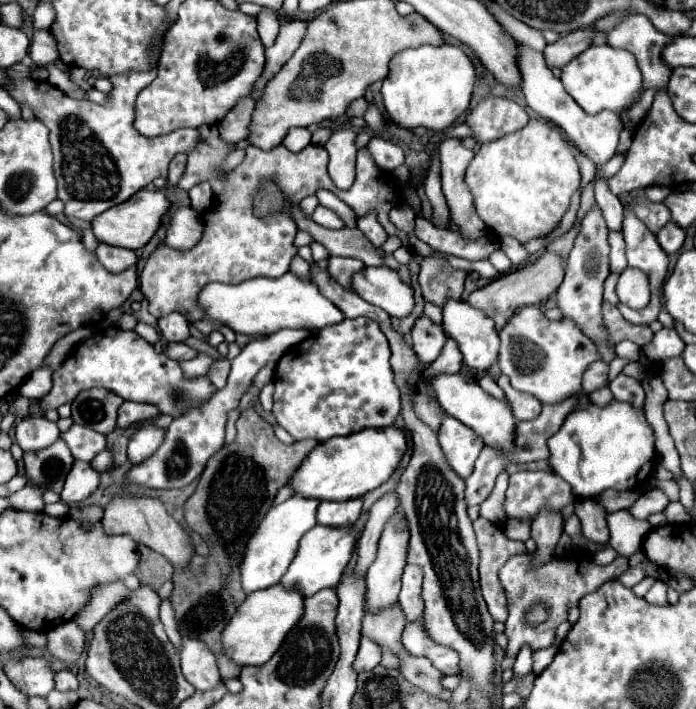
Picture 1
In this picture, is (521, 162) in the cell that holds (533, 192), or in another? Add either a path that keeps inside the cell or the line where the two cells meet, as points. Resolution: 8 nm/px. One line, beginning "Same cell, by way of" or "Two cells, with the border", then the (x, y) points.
Same cell, by way of (531, 177)

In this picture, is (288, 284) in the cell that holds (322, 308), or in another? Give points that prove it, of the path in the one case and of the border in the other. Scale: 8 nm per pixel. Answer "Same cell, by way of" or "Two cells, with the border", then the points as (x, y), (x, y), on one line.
Same cell, by way of (305, 294)

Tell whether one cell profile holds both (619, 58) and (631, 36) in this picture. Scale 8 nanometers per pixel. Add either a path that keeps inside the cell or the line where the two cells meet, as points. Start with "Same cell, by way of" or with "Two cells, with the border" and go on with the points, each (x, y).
Two cells, with the border (606, 44), (618, 49), (627, 49), (628, 51), (631, 51), (634, 54), (638, 67), (640, 68), (640, 71), (642, 73), (643, 91)

